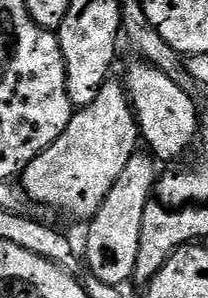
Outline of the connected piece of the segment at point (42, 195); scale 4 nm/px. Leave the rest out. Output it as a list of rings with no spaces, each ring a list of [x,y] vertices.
[[[109,79],[103,84],[93,103],[72,112],[69,127],[24,167],[21,189],[28,202],[36,201],[55,213],[64,213],[83,223],[95,216],[114,181],[141,145],[139,124],[135,122],[135,111],[127,98],[127,86],[122,80],[115,80]]]

